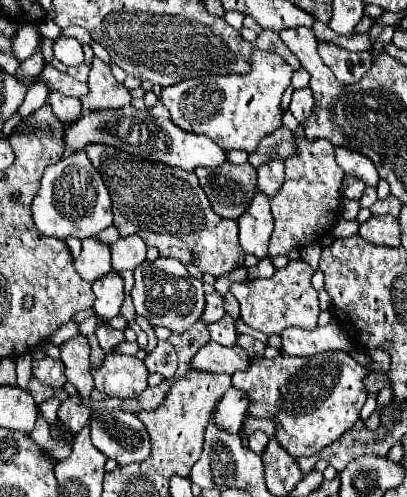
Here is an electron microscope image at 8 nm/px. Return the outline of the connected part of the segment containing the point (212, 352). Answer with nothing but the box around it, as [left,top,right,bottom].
[190,340,250,374]

